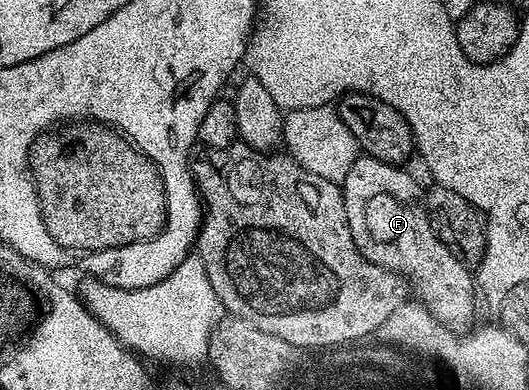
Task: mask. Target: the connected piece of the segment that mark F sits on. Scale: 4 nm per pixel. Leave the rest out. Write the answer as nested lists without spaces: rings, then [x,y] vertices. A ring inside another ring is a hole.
[[[361,155],[353,163],[353,167],[349,167],[349,171],[343,176],[341,188],[343,191],[343,198],[345,199],[345,215],[349,219],[349,231],[353,231],[353,243],[357,243],[357,247],[365,259],[369,259],[373,263],[377,263],[381,267],[385,267],[389,271],[399,274],[399,276],[407,282],[410,292],[414,294],[417,300],[423,304],[429,312],[439,314],[439,317],[444,319],[444,321],[451,321],[451,325],[461,326],[474,320],[476,316],[474,313],[475,297],[477,301],[477,286],[472,270],[464,265],[461,259],[457,259],[457,255],[453,255],[453,251],[449,251],[449,247],[445,247],[445,243],[441,243],[441,239],[435,234],[427,218],[427,206],[424,198],[421,196],[421,189],[419,193],[418,183],[403,170],[403,167],[390,161],[378,161],[375,157]]]

